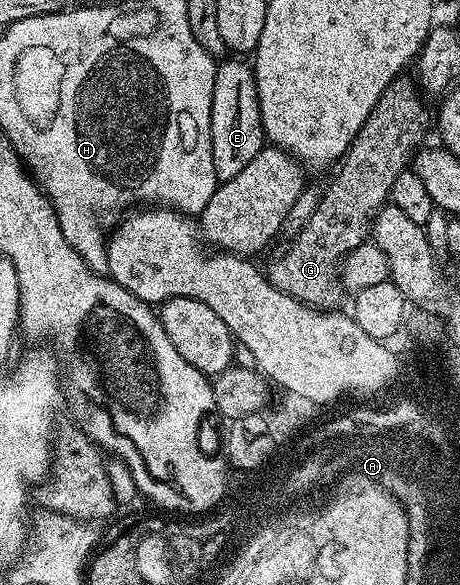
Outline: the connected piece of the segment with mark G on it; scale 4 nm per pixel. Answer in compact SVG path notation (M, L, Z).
M400 74L380 94L376 106L368 114L364 126L355 134L354 141L350 144L345 156L337 165L338 173L334 181L325 185L325 192L316 212L309 218L308 224L296 233L289 241L287 248L282 252L282 260L274 260L270 265L265 265L264 275L272 286L281 292L288 293L292 298L307 304L310 308L319 310L334 310L344 297L344 289L340 279L340 265L342 259L356 246L367 243L372 232L372 221L378 215L379 208L389 201L392 182L400 178L400 174L407 171L408 165L413 161L415 152L423 147L426 131L432 128L432 112L426 109L423 93L417 83L410 80L406 74Z

